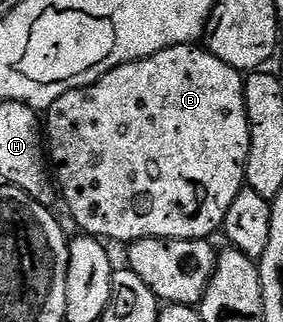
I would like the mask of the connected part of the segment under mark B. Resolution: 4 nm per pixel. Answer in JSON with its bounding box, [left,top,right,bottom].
[45,43,251,245]

